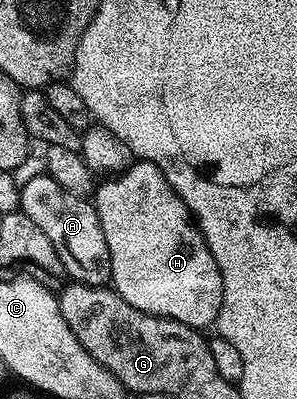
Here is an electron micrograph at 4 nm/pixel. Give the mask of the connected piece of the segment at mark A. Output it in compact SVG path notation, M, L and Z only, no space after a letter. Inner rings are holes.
M45 173L20 187L19 210L50 237L50 245L54 245L54 253L58 253L69 280L95 287L103 287L111 280L106 233L102 233L96 208L87 198L68 193Z

